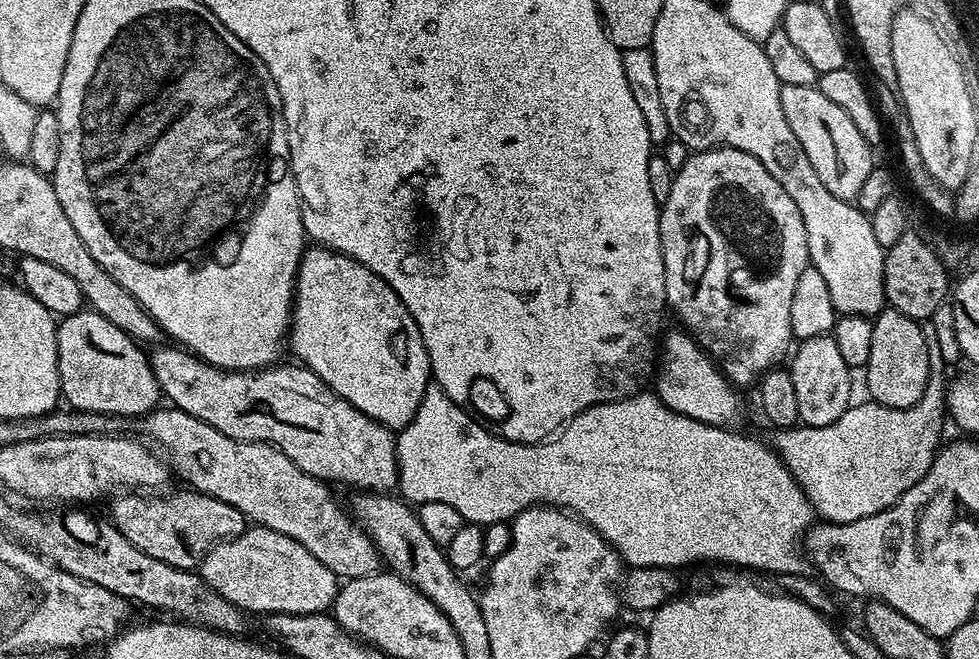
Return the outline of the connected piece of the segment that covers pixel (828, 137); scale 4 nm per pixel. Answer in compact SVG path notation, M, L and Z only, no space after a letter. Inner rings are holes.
M783 86L780 89L780 101L782 114L786 114L790 130L794 130L794 138L798 138L802 150L806 150L806 158L810 158L810 166L814 166L818 178L822 178L826 190L843 200L855 201L858 190L862 190L862 182L866 182L866 177L870 175L870 170L874 166L873 145L868 144L866 138L862 138L862 134L858 134L858 126L854 126L854 122L850 122L850 117L835 102L830 102L830 98L826 98L826 94L822 94L819 87Z

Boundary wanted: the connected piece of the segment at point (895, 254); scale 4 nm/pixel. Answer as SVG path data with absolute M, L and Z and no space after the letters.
M915 230L904 232L902 238L898 238L898 242L894 242L894 246L884 253L884 299L887 307L898 310L915 320L931 321L932 315L939 310L940 303L944 299L946 299L945 301L949 299L950 282L948 286L948 277L950 277L950 272L939 260L938 254L928 244L927 239L923 235L920 237Z

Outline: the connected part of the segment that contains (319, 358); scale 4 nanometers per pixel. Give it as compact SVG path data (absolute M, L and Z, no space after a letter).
M312 246L304 253L296 275L296 294L292 302L292 322L286 337L292 352L332 392L337 392L350 406L362 410L382 426L399 430L418 414L418 406L433 379L432 367L422 334L402 298L374 270L332 248Z

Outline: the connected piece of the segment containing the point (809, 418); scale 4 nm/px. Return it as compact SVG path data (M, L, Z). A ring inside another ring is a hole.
M829 334L799 341L791 353L791 360L790 371L794 378L794 394L798 401L800 424L804 426L830 426L830 422L838 422L838 418L842 418L842 414L854 400L854 397L852 397L852 376L854 376L854 372L853 369L846 366L846 361L843 360L841 352L838 351L835 335Z

